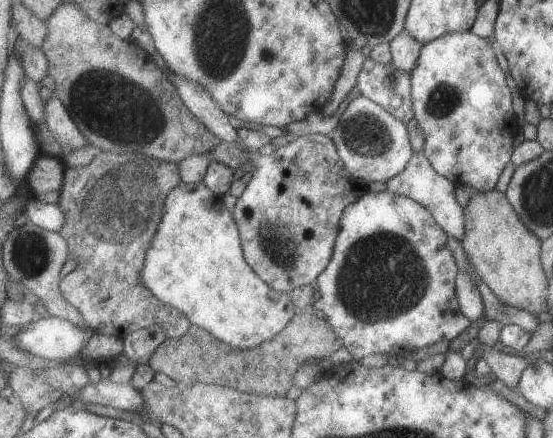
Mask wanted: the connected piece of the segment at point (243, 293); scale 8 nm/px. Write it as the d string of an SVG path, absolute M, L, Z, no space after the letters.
M182 181L171 194L168 195L167 202L165 202L166 212L164 218L161 220L159 230L157 230L156 237L153 238L152 247L147 253L145 258L144 270L142 271L142 278L144 282L149 286L149 289L159 298L162 302L176 307L179 311L182 311L185 317L191 320L192 325L198 325L205 328L211 336L216 336L222 342L228 343L230 346L239 350L247 350L249 348L256 348L261 344L269 341L271 338L275 338L277 334L280 334L292 319L299 313L292 294L279 293L274 290L264 279L261 279L260 275L253 269L253 266L248 262L248 259L244 254L244 247L242 246L242 237L240 234L240 227L237 225L236 219L233 214L223 203L223 197L213 191L204 181L196 184L188 184Z

